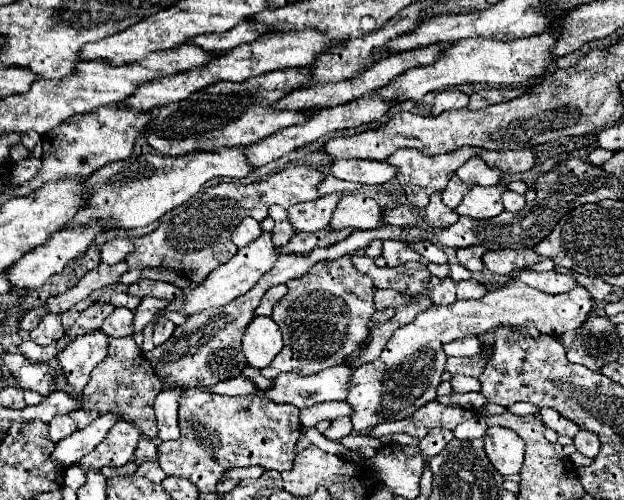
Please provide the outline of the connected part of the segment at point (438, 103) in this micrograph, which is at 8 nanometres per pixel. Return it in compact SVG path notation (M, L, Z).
M447 89L447 91L437 93L437 97L433 101L433 113L431 115L439 115L439 113L451 111L451 109L461 109L461 107L467 107L467 103L469 103L467 95L463 95L457 89Z

